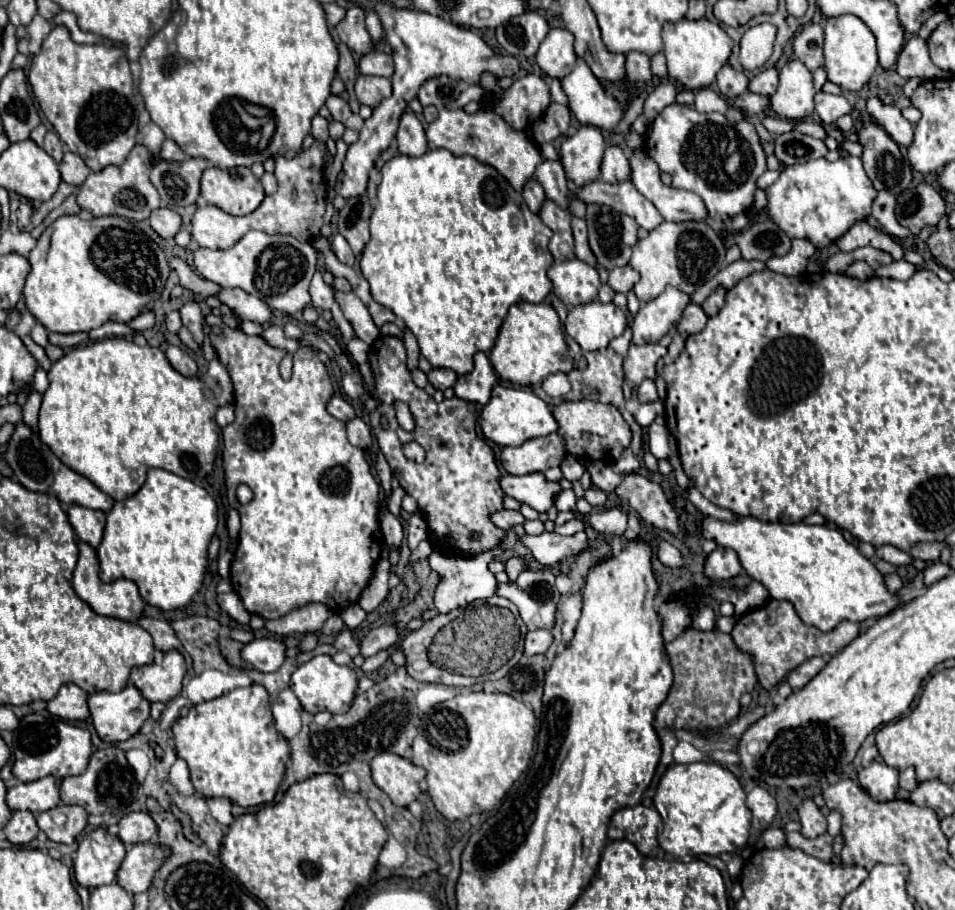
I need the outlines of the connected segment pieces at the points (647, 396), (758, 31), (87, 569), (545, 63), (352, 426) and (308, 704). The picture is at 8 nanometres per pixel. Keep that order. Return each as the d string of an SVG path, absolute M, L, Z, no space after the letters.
M644 380L638 386L638 400L640 402L650 402L650 400L658 400L658 392L656 392L656 384L652 380Z
M770 23L758 24L746 30L740 40L740 64L746 70L762 68L773 52L777 28Z
M78 542L78 548L80 548L80 558L78 558L78 564L74 568L74 578L72 578L72 582L76 582L76 594L86 604L90 604L90 608L96 614L118 618L118 620L124 620L124 622L138 620L144 612L144 606L146 606L146 602L142 600L142 596L138 592L138 586L132 580L124 580L124 578L114 580L112 584L104 584L98 576L98 560L94 558L94 554L88 554L88 544Z
M564 26L552 28L536 54L536 64L540 66L540 70L546 72L550 78L568 76L576 62L572 44L574 34L570 30L566 30Z
M352 418L346 422L346 430L348 430L348 440L350 444L362 448L362 450L370 450L372 446L372 434L370 434L370 426L362 420L362 418Z
M314 656L312 660L298 666L290 678L290 688L294 690L296 698L300 700L302 708L310 714L328 710L330 714L342 714L346 708L350 708L350 700L356 694L356 674L348 666L338 666L332 662L330 656Z

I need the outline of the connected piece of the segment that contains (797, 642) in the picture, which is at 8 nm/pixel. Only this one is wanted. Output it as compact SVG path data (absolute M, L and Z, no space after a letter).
M768 600L762 608L746 612L744 616L738 618L738 624L732 630L732 636L738 648L754 656L754 670L756 670L758 682L766 690L780 684L786 678L786 674L794 670L798 664L802 664L806 658L836 654L858 634L860 634L860 624L854 624L854 622L842 622L832 632L820 632L818 628L804 624L798 618L794 606L784 600Z

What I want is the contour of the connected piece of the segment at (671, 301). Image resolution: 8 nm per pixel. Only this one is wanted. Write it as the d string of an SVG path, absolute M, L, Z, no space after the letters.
M666 288L658 298L642 304L632 322L632 342L652 344L658 342L674 324L678 324L682 310L690 302L690 296L676 288Z

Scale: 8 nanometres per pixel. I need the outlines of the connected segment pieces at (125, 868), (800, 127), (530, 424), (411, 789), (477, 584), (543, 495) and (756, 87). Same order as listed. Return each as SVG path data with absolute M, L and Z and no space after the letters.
M134 844L128 848L126 858L120 864L116 882L132 894L142 894L150 888L154 872L166 858L166 848L158 844Z
M806 120L804 122L796 122L796 130L802 132L802 134L810 134L814 138L820 138L820 140L826 138L826 130L818 122L806 122Z
M498 384L492 388L490 402L482 408L480 428L488 440L492 440L500 446L520 446L530 438L540 438L540 436L548 436L548 434L556 432L558 422L554 420L550 406L544 400L540 400L534 392L506 388L506 386Z
M382 752L372 758L372 780L384 790L396 806L408 806L420 796L420 780L424 780L426 770L414 766L410 760L394 754Z
M498 545L490 550L490 552L482 552L478 556L470 556L468 560L460 558L460 556L444 558L440 552L432 552L430 558L428 558L430 568L440 574L440 582L438 582L438 588L436 588L436 594L434 594L434 606L436 606L436 610L442 612L442 614L448 614L450 610L466 606L466 604L470 604L474 600L480 600L480 598L486 600L486 598L490 598L494 594L494 588L496 588L496 578L490 572L488 562L502 554L503 550Z
M532 472L526 476L512 476L512 474L504 474L500 478L500 486L502 490L516 498L522 504L532 506L538 512L546 512L554 500L556 494L560 494L560 484L554 482L546 482L542 472Z
M768 68L768 70L762 70L756 78L750 80L748 90L754 92L754 94L772 96L776 92L776 86L778 86L778 72L776 72L776 68Z

